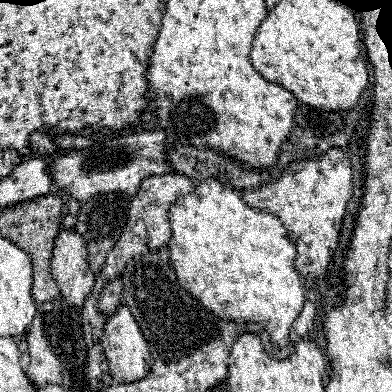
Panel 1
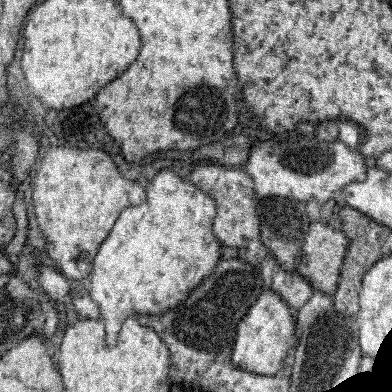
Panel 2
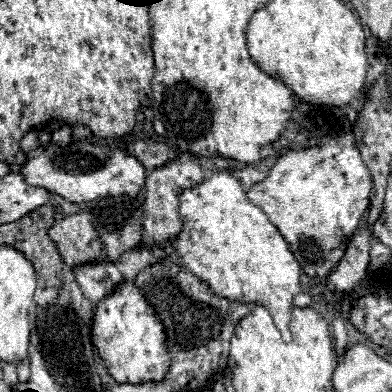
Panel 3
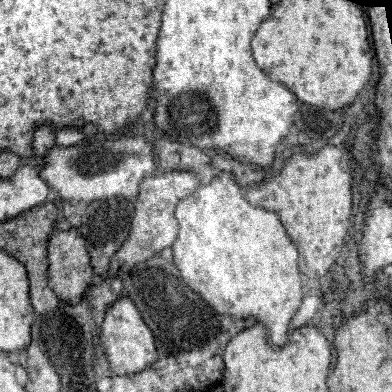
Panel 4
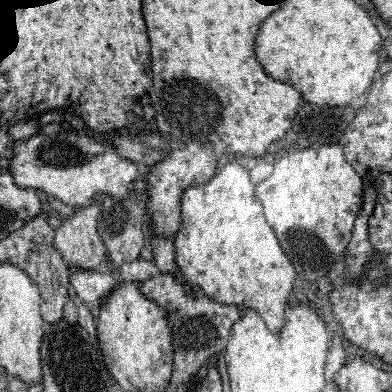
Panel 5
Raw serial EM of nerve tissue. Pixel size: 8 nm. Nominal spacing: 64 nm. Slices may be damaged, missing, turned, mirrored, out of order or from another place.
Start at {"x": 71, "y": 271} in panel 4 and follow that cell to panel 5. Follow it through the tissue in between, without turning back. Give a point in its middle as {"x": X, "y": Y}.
{"x": 78, "y": 241}

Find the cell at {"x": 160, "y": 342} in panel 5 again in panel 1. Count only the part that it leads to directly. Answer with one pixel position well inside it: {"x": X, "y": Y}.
{"x": 128, "y": 356}

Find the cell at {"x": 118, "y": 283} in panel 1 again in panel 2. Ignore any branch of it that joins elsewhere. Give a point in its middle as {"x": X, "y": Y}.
{"x": 294, "y": 290}

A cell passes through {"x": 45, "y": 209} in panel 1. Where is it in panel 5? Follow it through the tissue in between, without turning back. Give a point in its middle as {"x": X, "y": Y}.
{"x": 33, "y": 249}

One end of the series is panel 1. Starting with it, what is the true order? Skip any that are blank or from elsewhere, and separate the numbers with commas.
1, 4, 2, 3, 5

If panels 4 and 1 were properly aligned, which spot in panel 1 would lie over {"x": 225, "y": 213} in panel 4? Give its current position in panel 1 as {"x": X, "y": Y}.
{"x": 221, "y": 213}

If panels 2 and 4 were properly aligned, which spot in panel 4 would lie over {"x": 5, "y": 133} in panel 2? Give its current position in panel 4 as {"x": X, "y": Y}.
{"x": 386, "y": 133}

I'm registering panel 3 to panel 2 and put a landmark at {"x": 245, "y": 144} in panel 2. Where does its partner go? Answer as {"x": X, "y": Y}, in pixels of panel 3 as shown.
{"x": 148, "y": 148}

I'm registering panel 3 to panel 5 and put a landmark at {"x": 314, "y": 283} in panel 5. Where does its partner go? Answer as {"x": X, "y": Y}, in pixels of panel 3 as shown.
{"x": 317, "y": 281}

